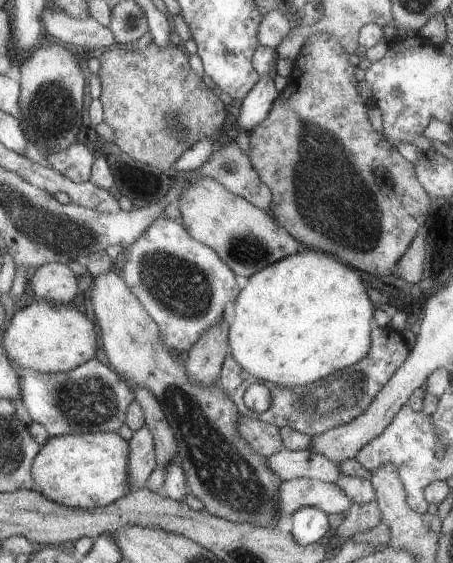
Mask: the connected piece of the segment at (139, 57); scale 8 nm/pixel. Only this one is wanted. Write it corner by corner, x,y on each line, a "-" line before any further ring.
150,42
143,50
115,44
98,54
104,122
115,133
116,145
144,165
170,170
180,156
210,135
224,129
226,107
188,65
180,44
159,48

